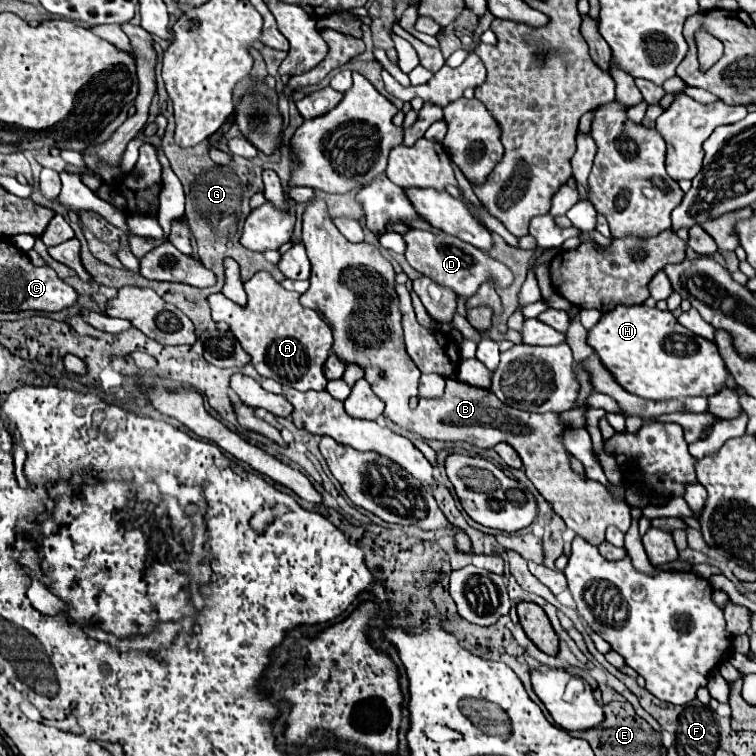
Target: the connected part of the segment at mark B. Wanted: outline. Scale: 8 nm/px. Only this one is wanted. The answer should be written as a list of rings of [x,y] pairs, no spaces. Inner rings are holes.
[[[322,199],[310,201],[302,219],[302,243],[306,245],[312,263],[310,287],[300,295],[300,305],[316,309],[334,333],[332,351],[346,363],[356,363],[364,369],[372,391],[384,401],[384,415],[398,427],[436,441],[466,441],[480,449],[494,447],[500,441],[510,443],[522,463],[528,479],[548,499],[554,511],[566,525],[592,545],[604,541],[610,525],[622,533],[630,529],[630,505],[614,499],[604,485],[582,479],[570,469],[568,451],[558,435],[562,425],[556,413],[526,413],[504,405],[490,389],[466,385],[462,381],[448,381],[446,393],[438,399],[424,399],[418,395],[420,369],[404,351],[404,331],[400,315],[400,299],[394,289],[394,269],[380,251],[370,243],[350,243],[326,215]]]

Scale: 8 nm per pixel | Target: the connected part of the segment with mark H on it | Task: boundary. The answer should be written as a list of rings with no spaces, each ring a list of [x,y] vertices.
[[[618,305],[614,311],[602,315],[596,327],[588,333],[588,343],[596,349],[596,355],[602,363],[614,373],[616,381],[630,393],[644,399],[686,399],[686,397],[712,397],[716,391],[724,389],[724,381],[728,381],[728,369],[724,367],[724,359],[718,353],[714,341],[704,339],[700,335],[692,335],[686,327],[682,327],[670,311],[650,309],[646,305]]]

